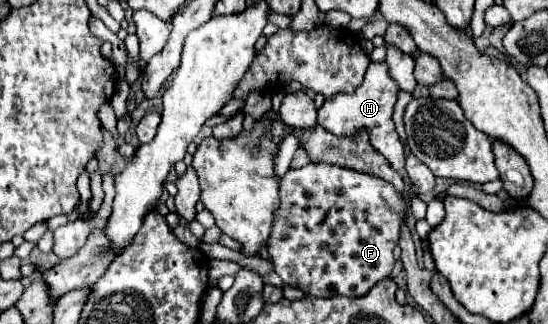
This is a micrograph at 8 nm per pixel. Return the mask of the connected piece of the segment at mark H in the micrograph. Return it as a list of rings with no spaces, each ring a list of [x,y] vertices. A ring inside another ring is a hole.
[[[370,62],[368,70],[366,70],[366,76],[364,76],[364,82],[362,82],[360,88],[356,88],[354,94],[336,94],[336,96],[326,98],[326,102],[318,110],[318,124],[324,130],[332,132],[334,136],[354,136],[356,132],[366,130],[368,136],[370,136],[372,148],[376,148],[376,152],[380,152],[392,164],[392,168],[396,168],[396,172],[400,172],[402,180],[408,184],[412,214],[414,214],[416,220],[422,220],[426,216],[426,204],[414,192],[414,186],[412,186],[410,176],[408,176],[406,166],[404,166],[404,146],[400,144],[398,134],[394,130],[394,122],[392,122],[392,112],[394,112],[396,98],[398,98],[398,86],[388,76],[386,62]]]

